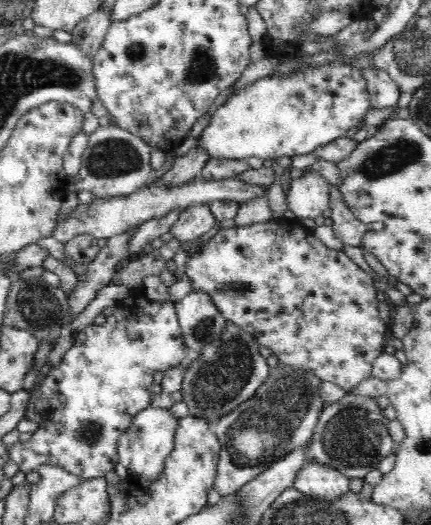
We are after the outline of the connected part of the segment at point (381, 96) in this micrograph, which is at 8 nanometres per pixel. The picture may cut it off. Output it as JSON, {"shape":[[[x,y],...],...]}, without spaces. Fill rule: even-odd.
{"shape":[[[364,68],[361,71],[371,108],[390,108],[398,105],[400,87],[386,71],[378,68]]]}

